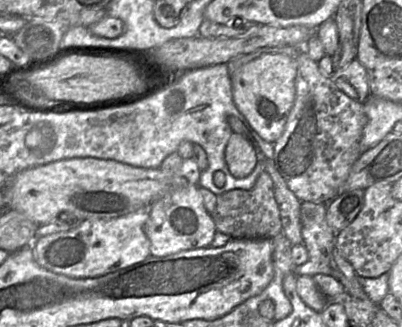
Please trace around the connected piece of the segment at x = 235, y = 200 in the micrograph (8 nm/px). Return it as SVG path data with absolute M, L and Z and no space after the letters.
M263 171L250 190L233 189L217 196L217 203L210 214L216 231L229 235L232 239L272 239L282 231L280 210L273 190L270 175Z

